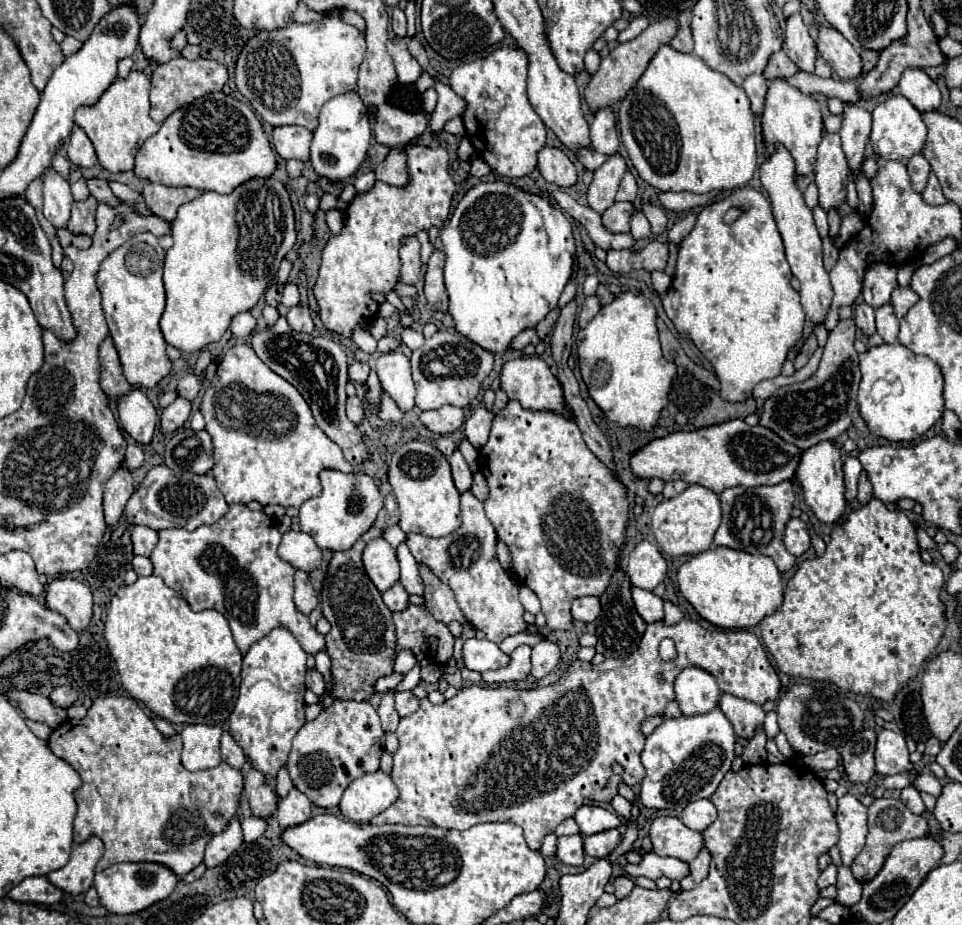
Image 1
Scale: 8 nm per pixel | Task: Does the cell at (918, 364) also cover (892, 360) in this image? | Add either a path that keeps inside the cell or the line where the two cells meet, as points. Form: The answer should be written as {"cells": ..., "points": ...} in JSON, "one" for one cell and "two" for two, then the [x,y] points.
{"cells":"one","points":[[906,364]]}

